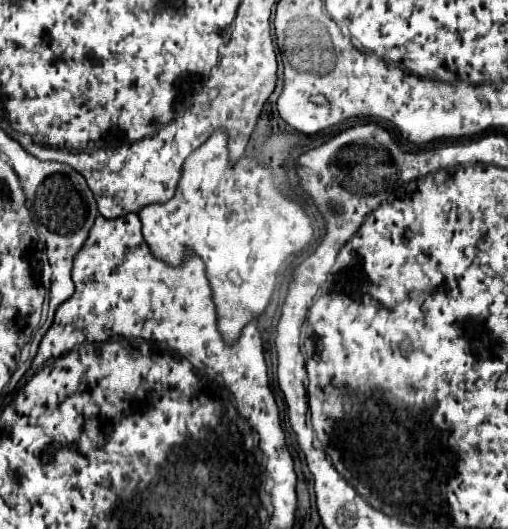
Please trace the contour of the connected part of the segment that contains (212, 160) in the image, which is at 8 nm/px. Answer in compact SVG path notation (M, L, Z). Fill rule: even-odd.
M216 131L186 159L174 197L160 205L148 205L140 209L138 215L142 221L142 235L158 259L170 265L180 265L188 251L200 255L206 265L206 277L214 295L220 333L228 343L234 343L240 335L240 329L266 309L276 287L278 267L282 267L290 255L302 251L312 241L314 229L300 203L280 195L272 181L272 173L266 167L254 163L252 157L242 157L236 165L230 165L226 145L226 135ZM212 177L216 177L216 183L204 185L204 181L210 181Z

